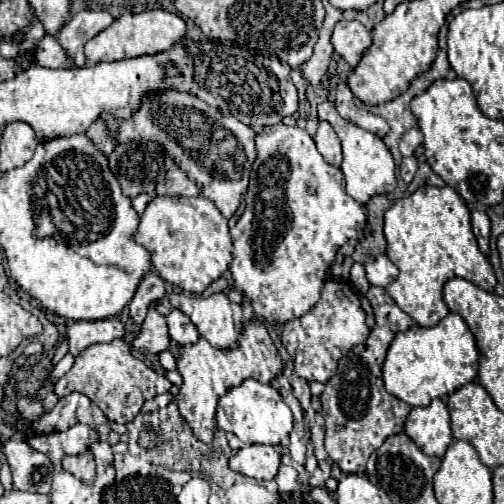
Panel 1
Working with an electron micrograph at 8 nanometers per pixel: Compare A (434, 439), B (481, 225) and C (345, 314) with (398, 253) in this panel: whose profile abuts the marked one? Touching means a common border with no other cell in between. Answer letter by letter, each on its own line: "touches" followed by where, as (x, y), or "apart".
A: apart
B: touches (475, 236)
C: apart

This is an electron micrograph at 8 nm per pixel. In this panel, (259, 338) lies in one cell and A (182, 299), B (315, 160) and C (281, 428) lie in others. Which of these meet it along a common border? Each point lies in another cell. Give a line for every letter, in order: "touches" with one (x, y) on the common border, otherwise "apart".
A: touches (226, 349)
B: touches (257, 318)
C: touches (236, 386)

